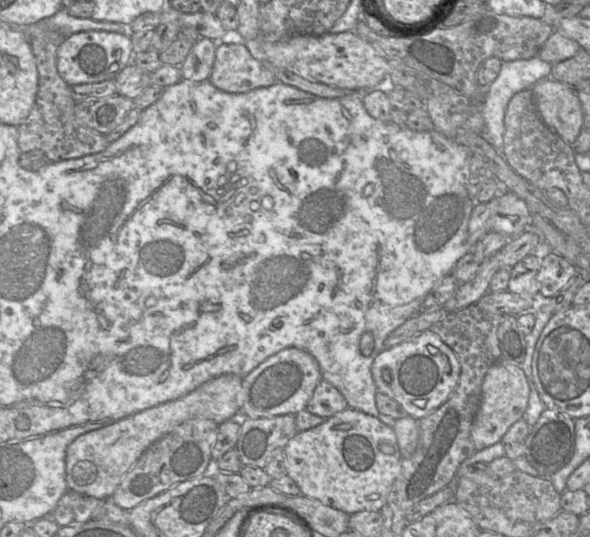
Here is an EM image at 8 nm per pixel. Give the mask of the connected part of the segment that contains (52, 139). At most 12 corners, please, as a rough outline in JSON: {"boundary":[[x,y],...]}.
{"boundary":[[44,22],[25,28],[39,86],[18,126],[21,152],[50,162],[103,151],[105,135],[75,116],[57,69],[67,38]]}

